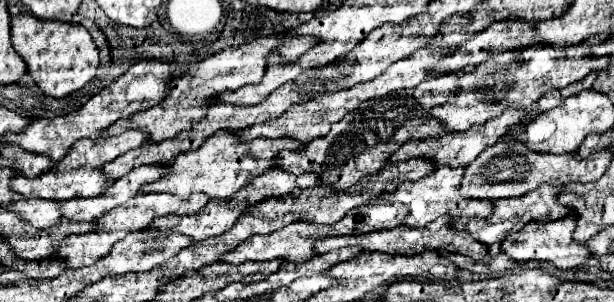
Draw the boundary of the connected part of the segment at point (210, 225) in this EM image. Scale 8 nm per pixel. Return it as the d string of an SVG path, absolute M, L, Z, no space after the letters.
M238 204L234 208L222 208L213 205L198 212L194 216L166 216L166 218L156 218L148 228L156 230L176 230L180 234L190 236L192 240L200 242L210 236L220 236L228 232L234 222L244 214L245 208L252 205Z

